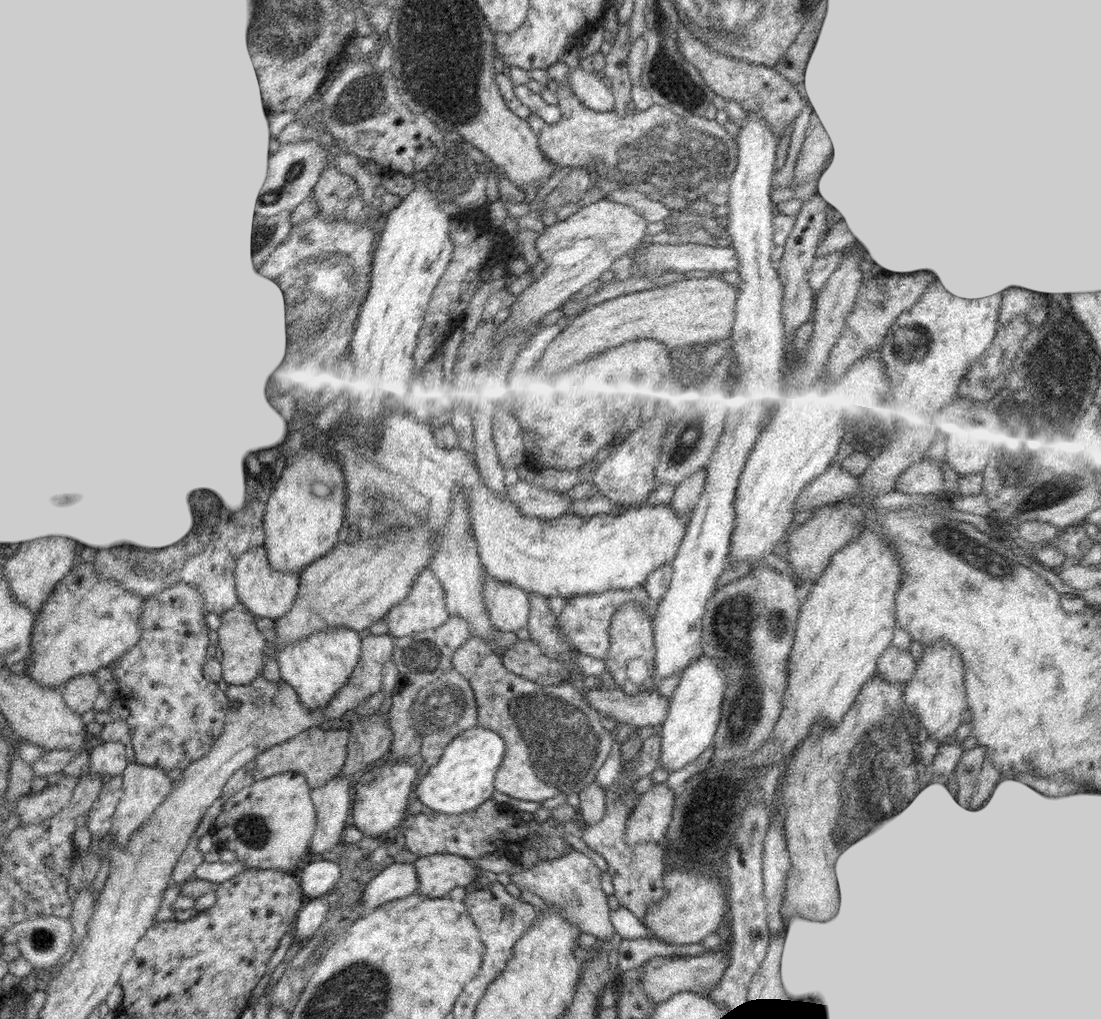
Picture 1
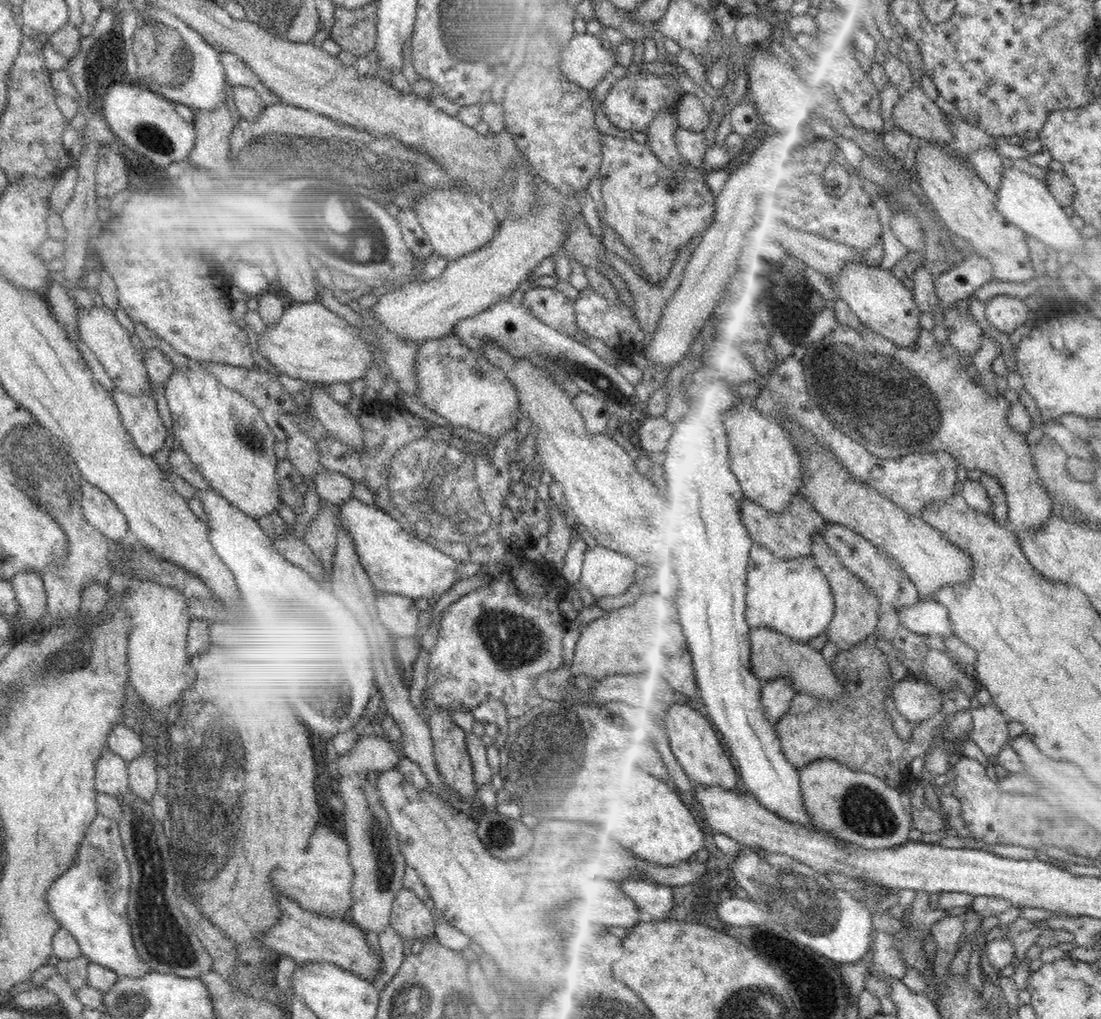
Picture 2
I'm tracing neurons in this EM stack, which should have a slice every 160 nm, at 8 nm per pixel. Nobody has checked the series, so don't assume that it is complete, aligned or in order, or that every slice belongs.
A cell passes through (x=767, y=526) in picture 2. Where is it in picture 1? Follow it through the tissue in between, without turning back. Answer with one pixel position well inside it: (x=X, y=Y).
(x=262, y=591)

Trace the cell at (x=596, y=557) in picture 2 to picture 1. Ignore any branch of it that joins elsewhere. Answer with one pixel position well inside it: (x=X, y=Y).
(x=508, y=610)

